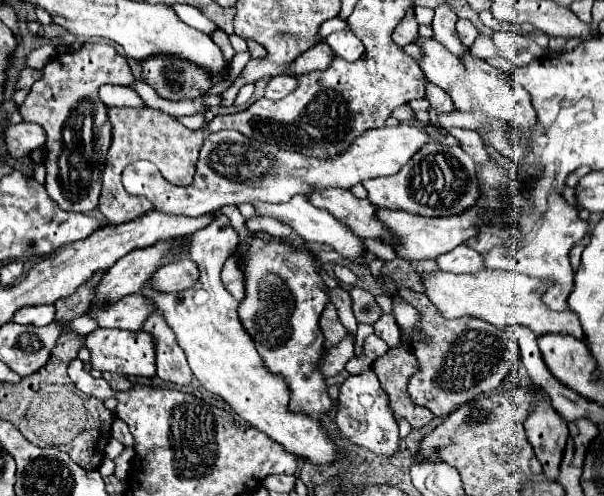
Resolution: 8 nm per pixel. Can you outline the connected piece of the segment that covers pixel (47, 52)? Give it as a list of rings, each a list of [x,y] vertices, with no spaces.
[[[53,45],[41,46],[33,50],[27,57],[26,66],[33,69],[42,69],[57,51]]]

